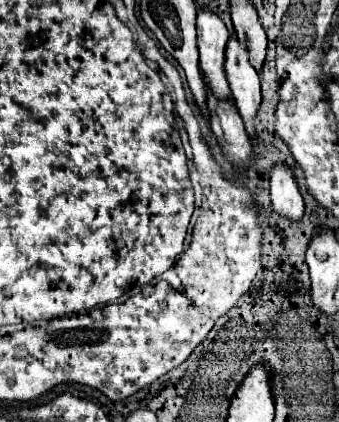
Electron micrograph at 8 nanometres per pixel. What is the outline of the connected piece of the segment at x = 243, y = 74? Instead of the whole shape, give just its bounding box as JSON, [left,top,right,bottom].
[224,37,262,137]

